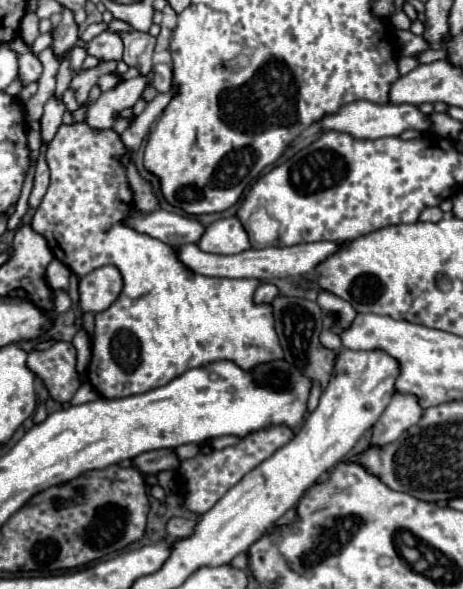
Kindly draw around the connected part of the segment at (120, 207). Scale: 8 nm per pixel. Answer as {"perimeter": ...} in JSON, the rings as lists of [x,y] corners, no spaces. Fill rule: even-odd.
{"perimeter":[[[85,121],[71,123],[71,125],[59,125],[59,129],[57,129],[57,133],[51,139],[49,149],[47,149],[47,165],[49,165],[49,171],[51,171],[51,183],[49,183],[49,189],[47,189],[47,193],[43,197],[43,207],[39,205],[39,209],[35,211],[35,217],[31,221],[31,229],[45,237],[49,249],[55,255],[55,259],[65,263],[75,275],[83,277],[83,275],[87,275],[87,273],[103,267],[103,265],[115,265],[121,271],[121,275],[123,275],[123,291],[121,291],[119,299],[113,303],[113,307],[109,307],[107,311],[101,311],[101,313],[95,315],[95,331],[93,331],[93,345],[91,345],[93,359],[89,363],[89,373],[87,373],[89,383],[99,391],[99,395],[103,395],[107,399],[121,399],[121,397],[127,397],[127,395],[137,395],[137,393],[151,391],[155,387],[167,385],[173,377],[181,375],[183,371],[193,369],[193,367],[201,367],[201,365],[207,365],[207,363],[219,361],[219,359],[231,359],[231,361],[235,361],[243,369],[251,369],[251,367],[259,365],[261,361],[283,359],[283,349],[279,345],[279,339],[277,339],[277,333],[275,333],[275,325],[273,325],[271,305],[253,301],[253,293],[255,293],[255,289],[259,285],[257,279],[217,279],[217,277],[197,275],[185,263],[179,261],[175,247],[171,247],[171,245],[167,245],[167,243],[163,243],[159,239],[153,239],[153,237],[149,237],[145,233],[139,233],[139,231],[131,229],[129,225],[125,225],[125,221],[129,219],[129,215],[131,215],[131,211],[135,207],[133,205],[133,189],[131,189],[131,185],[127,181],[125,165],[121,163],[125,153],[127,153],[127,147],[123,145],[121,135],[117,135],[113,129],[91,129]]]}

